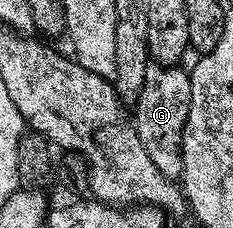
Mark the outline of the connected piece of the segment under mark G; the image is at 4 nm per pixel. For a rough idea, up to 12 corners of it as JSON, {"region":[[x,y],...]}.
{"region":[[149,62],[134,126],[168,179],[182,173],[191,74]]}

